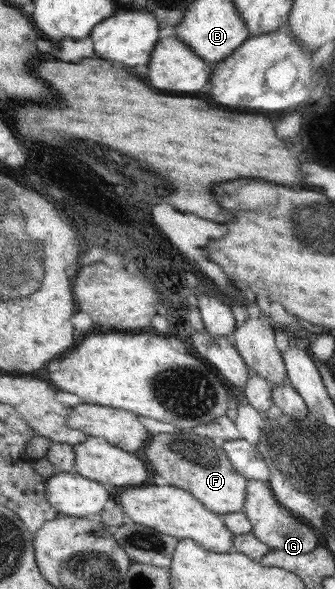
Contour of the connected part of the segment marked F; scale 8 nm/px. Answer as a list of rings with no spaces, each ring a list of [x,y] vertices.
[[[181,430],[171,434],[158,433],[151,436],[141,454],[154,474],[162,476],[169,486],[189,491],[210,511],[224,515],[244,510],[248,478],[236,470],[223,448],[216,446],[212,439]]]

